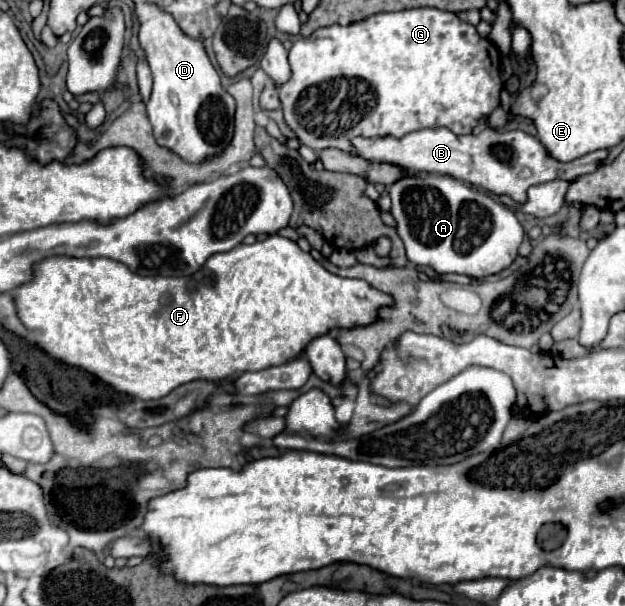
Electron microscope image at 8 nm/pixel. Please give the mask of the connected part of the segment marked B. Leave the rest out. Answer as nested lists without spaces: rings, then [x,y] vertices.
[[[424,128],[410,132],[402,138],[382,136],[382,138],[364,138],[356,136],[350,140],[354,154],[364,158],[366,162],[376,164],[392,164],[402,168],[404,172],[428,172],[428,174],[442,174],[454,176],[468,184],[480,186],[496,196],[510,196],[518,202],[526,200],[526,190],[532,184],[544,184],[556,178],[562,180],[576,180],[578,176],[594,172],[608,156],[608,150],[590,152],[570,164],[558,164],[558,160],[550,160],[546,150],[538,140],[522,130],[498,132],[494,128],[486,128],[480,134],[454,134],[448,128]]]

